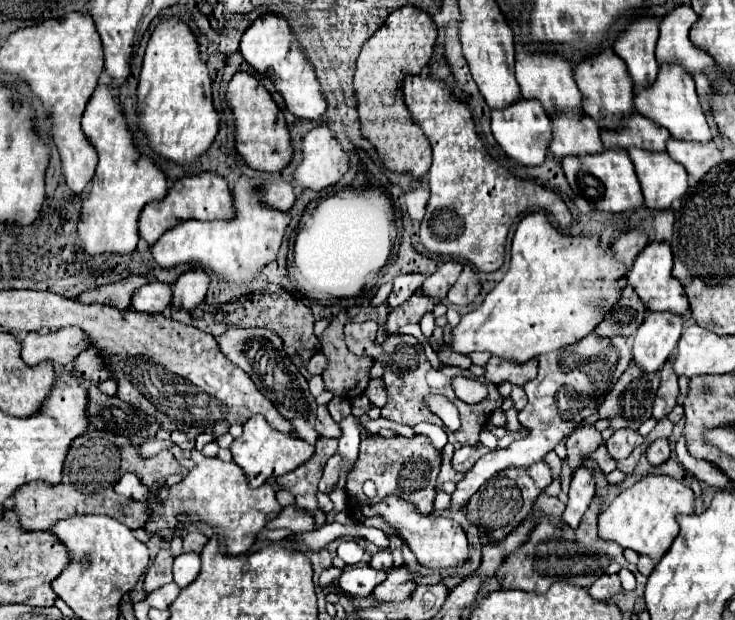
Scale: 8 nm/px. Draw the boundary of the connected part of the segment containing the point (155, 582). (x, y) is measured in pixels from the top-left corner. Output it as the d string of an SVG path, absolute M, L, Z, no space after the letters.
M170 550L158 552L158 556L154 558L152 566L148 568L148 572L144 576L144 592L146 594L172 582L172 560L174 560L174 556L170 554Z

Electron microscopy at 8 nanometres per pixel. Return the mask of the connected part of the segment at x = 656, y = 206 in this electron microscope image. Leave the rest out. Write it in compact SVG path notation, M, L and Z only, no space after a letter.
M630 150L630 160L642 186L648 210L670 210L688 192L688 174L668 154L642 154Z

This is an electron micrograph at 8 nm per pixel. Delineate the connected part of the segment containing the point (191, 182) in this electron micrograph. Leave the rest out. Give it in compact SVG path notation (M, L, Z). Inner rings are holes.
M200 174L200 176L186 176L172 186L172 190L162 198L162 202L148 204L138 220L140 238L154 246L154 242L170 228L186 220L232 220L236 216L232 192L226 182L216 174Z

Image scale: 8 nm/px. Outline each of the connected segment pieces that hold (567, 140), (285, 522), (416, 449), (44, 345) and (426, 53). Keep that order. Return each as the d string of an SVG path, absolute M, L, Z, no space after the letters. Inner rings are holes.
M578 114L578 118L552 118L552 130L554 142L550 152L556 162L562 162L566 156L592 156L604 150L600 130L586 114Z
M286 506L274 520L266 524L266 528L288 528L292 532L308 532L314 530L314 518L308 512L298 510L296 506Z
M402 436L374 438L374 440L364 438L360 444L360 458L346 478L346 494L350 498L350 514L354 516L356 522L360 522L364 526L380 528L386 534L396 536L396 532L392 530L392 526L388 526L388 522L384 518L364 516L360 506L362 504L378 504L386 496L398 496L398 498L414 504L420 514L428 516L432 512L432 502L436 496L434 484L436 484L438 470L440 470L440 452L430 444L430 440L426 436L416 436L412 440L402 438ZM366 480L374 480L374 484L376 484L376 496L372 500L366 500L366 496L362 492L362 484Z
M62 328L58 332L50 332L40 336L30 332L22 342L22 360L26 366L36 366L40 362L52 364L68 364L82 350L86 350L86 338L78 328Z
M404 6L394 10L374 36L366 40L356 60L354 94L358 100L356 108L360 114L362 136L372 142L382 164L394 174L412 174L414 178L420 178L428 172L432 162L430 144L404 106L402 82L406 74L416 76L422 72L432 56L434 40L436 26L432 18L414 6Z

